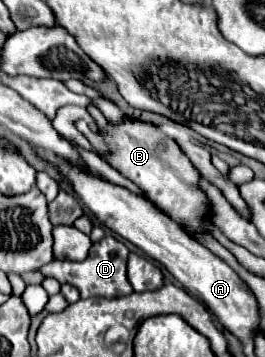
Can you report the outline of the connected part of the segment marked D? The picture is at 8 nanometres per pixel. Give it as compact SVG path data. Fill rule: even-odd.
M107 234L103 240L93 244L89 256L83 262L53 260L53 262L45 264L39 272L45 278L55 278L59 284L77 286L81 298L93 298L93 296L119 298L119 296L127 296L133 292L133 288L127 280L127 256L129 256L129 248L115 234Z

